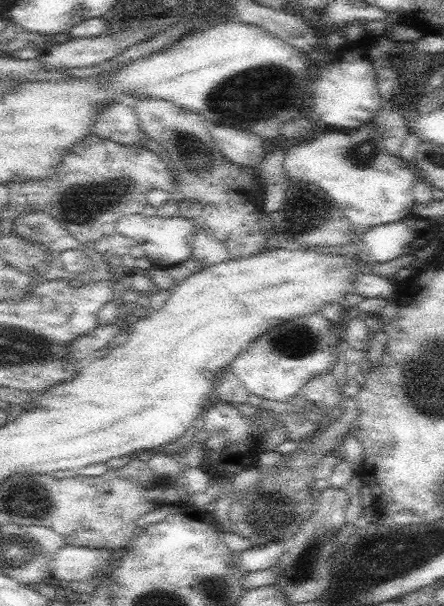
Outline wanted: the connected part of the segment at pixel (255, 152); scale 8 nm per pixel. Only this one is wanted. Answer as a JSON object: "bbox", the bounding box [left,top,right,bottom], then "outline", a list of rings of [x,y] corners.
{"bbox":[210,126,267,166],"outline":[[[214,126],[210,129],[215,142],[219,144],[221,152],[225,154],[225,158],[233,162],[233,164],[243,166],[261,166],[267,150],[265,150],[265,142],[263,138],[255,136],[254,132],[245,132],[240,128],[232,126]]]}

